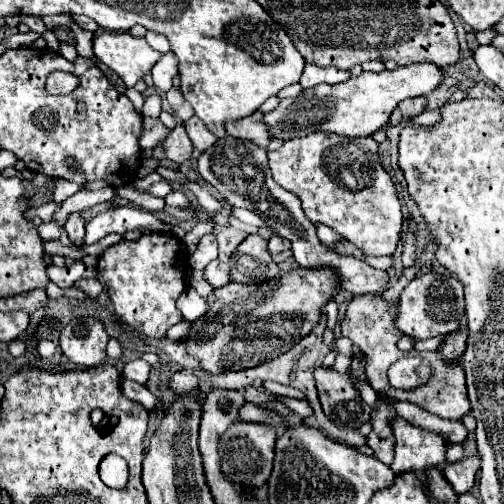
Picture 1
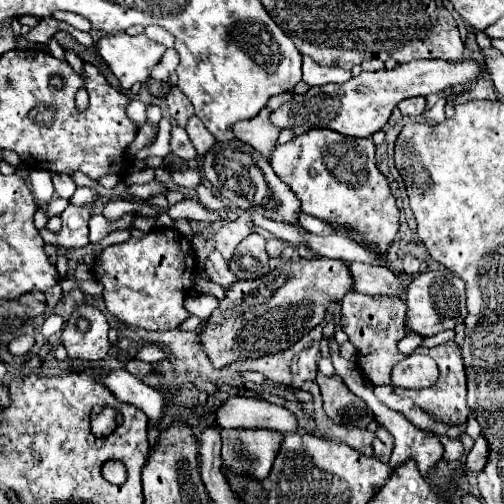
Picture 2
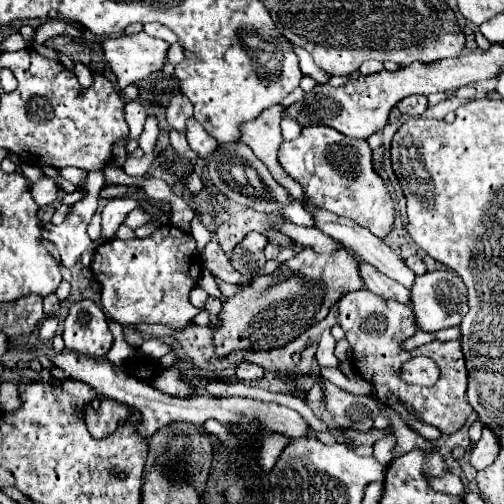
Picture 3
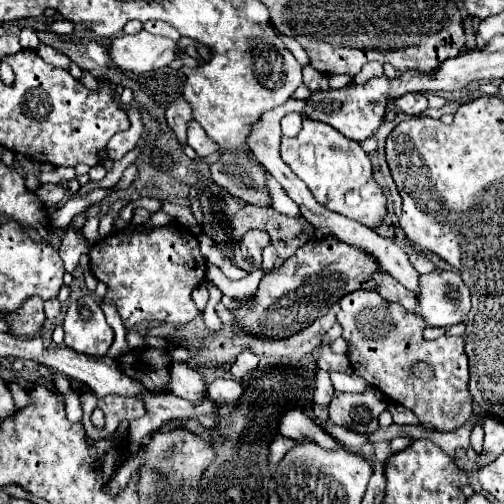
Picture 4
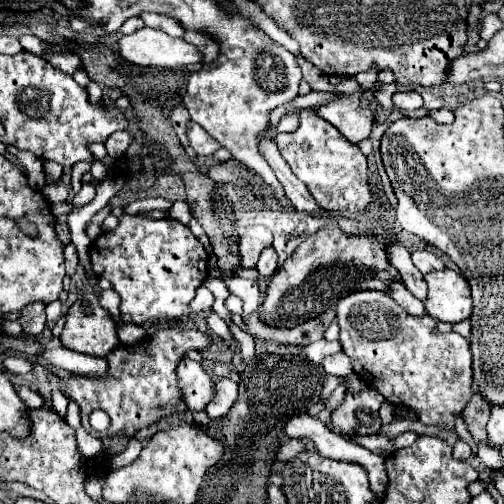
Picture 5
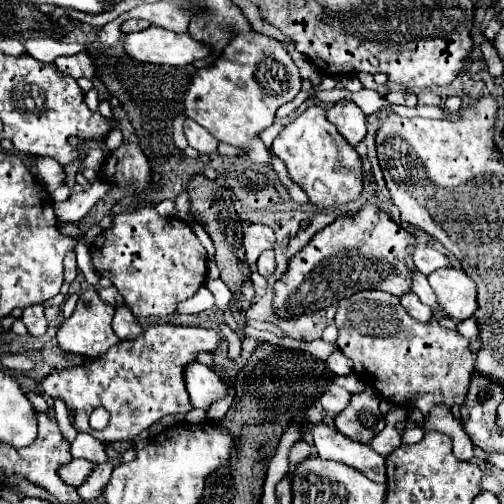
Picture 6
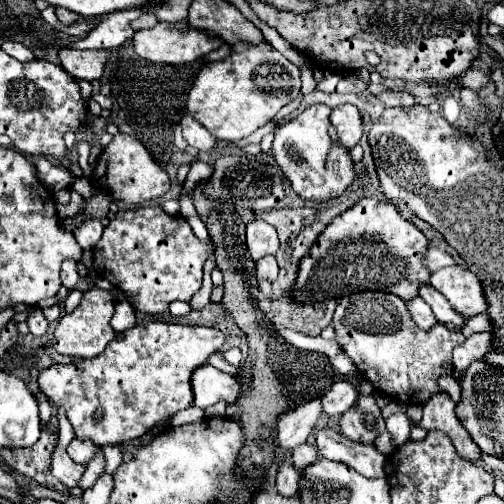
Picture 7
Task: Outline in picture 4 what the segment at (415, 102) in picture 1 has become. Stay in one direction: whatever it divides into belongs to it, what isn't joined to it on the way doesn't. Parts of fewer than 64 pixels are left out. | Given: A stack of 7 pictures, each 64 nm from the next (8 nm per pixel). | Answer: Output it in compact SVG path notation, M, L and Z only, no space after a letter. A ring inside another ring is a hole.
M416 92L416 94L404 94L394 102L404 114L408 116L420 116L426 108L428 108L428 100L424 94Z

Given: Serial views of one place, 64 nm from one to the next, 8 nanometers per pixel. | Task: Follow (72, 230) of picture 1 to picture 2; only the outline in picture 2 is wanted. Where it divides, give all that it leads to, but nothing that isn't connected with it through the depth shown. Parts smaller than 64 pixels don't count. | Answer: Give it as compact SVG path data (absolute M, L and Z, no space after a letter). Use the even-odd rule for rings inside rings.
M68 206L62 212L62 230L58 234L48 232L46 228L40 230L44 242L62 244L68 248L80 248L88 244L88 220L90 220L92 206Z

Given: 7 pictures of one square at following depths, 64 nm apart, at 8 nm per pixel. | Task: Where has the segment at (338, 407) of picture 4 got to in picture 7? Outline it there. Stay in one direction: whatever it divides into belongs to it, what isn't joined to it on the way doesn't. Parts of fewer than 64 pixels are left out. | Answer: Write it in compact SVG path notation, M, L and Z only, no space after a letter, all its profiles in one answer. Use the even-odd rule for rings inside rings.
M374 394L358 396L356 406L344 412L340 418L340 430L346 438L362 444L374 442L384 432L384 418L376 404Z

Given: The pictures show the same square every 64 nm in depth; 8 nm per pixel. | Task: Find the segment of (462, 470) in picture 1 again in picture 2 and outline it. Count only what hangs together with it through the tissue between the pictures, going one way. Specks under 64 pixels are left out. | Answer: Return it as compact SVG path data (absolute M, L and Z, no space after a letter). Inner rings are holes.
M480 436L480 438L476 438L474 448L466 456L464 474L466 472L480 472L484 468L484 464L486 464L486 456L488 456L488 446L486 446L486 440Z

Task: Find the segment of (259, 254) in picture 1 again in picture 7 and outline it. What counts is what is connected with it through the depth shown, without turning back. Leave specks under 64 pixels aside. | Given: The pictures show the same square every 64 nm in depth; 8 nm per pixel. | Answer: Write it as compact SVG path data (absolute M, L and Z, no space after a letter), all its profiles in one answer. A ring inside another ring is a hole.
M260 220L246 224L246 246L252 260L260 260L266 254L276 254L278 236L274 226Z

